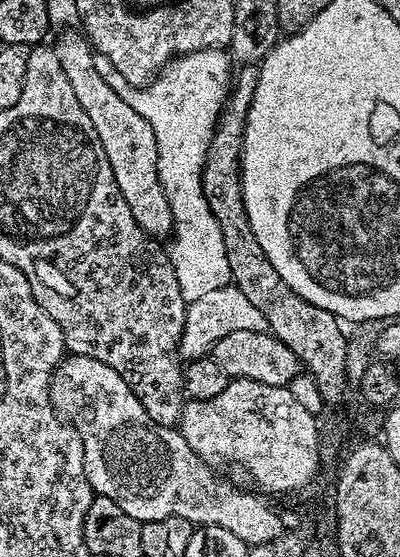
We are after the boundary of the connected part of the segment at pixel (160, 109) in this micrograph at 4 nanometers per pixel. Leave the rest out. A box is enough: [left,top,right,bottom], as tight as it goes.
[102,48,232,302]

